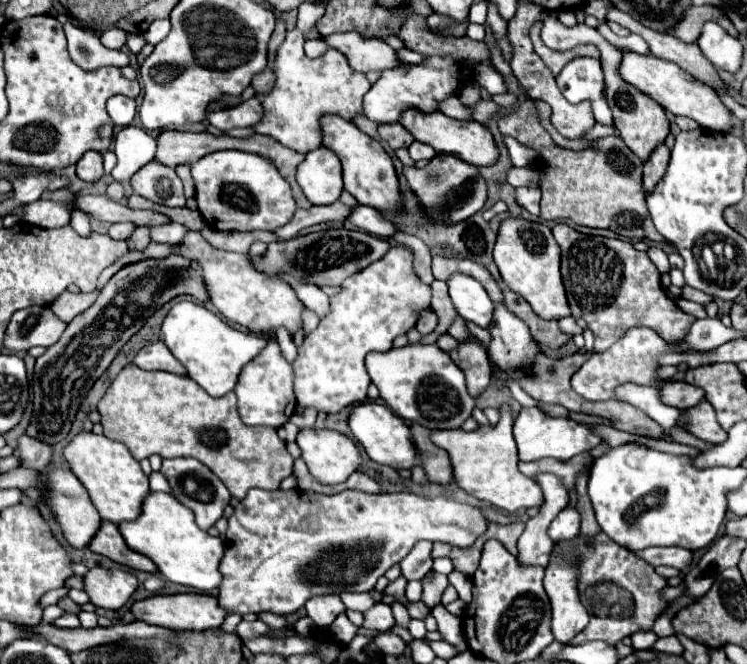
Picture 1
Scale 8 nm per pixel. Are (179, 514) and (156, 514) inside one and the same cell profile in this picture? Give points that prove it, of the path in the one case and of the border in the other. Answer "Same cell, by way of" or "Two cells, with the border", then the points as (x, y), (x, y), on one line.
Same cell, by way of (167, 519)

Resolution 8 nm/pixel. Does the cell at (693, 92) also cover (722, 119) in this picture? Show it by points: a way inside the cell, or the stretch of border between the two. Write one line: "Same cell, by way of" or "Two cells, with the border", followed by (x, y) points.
Same cell, by way of (709, 103)

